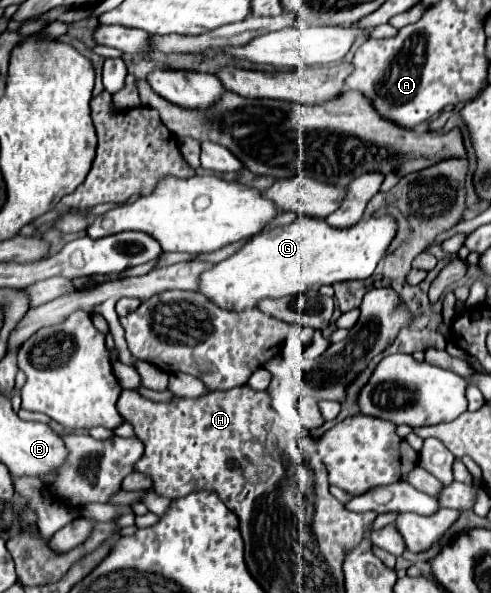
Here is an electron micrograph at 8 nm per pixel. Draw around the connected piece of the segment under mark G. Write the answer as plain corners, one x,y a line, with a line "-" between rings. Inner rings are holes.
298,217
292,225
276,227
274,231
264,231
252,237
244,247
240,247
228,259
212,265
198,277
198,291
224,311
246,311
256,309
262,299
282,299
284,295
300,295
310,289
320,289
320,285
332,285
336,281
366,279
374,273
378,261
386,253
392,237
396,233
396,223
392,217
372,217
360,221
348,229
330,227
326,221
316,221
308,217

